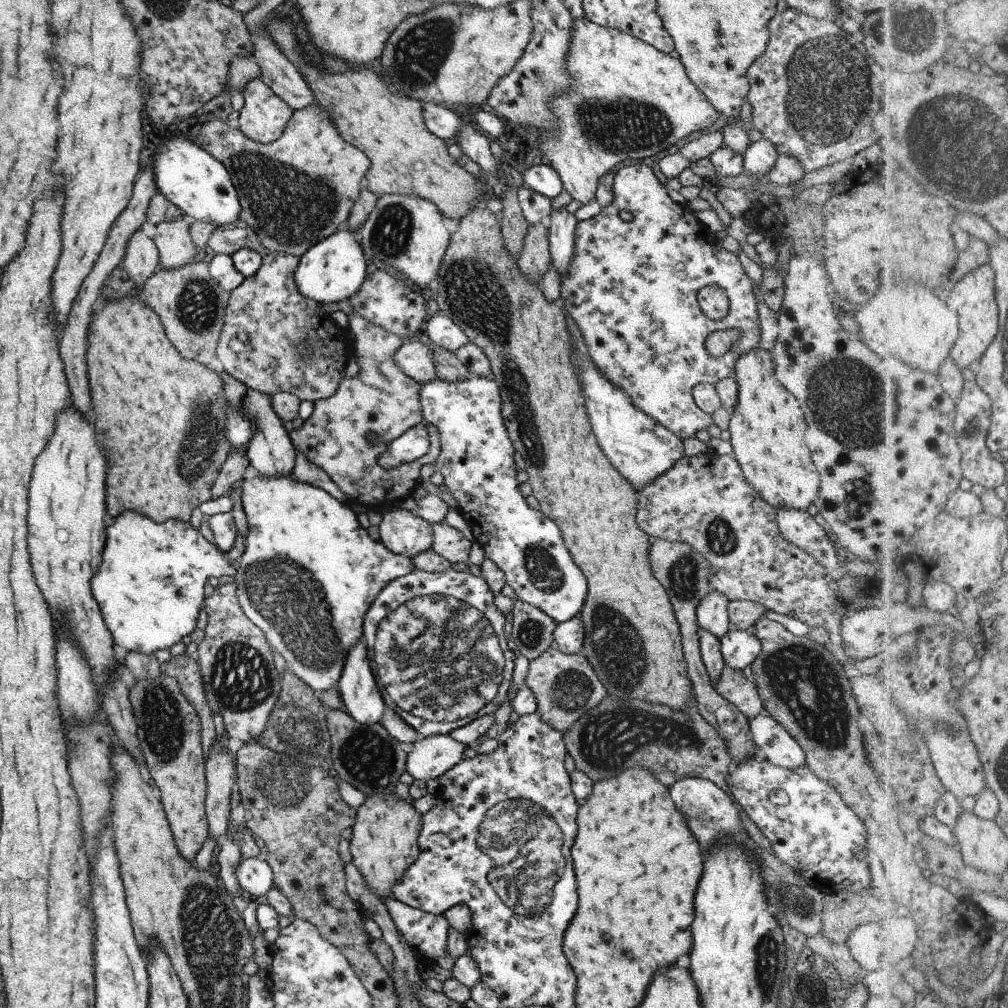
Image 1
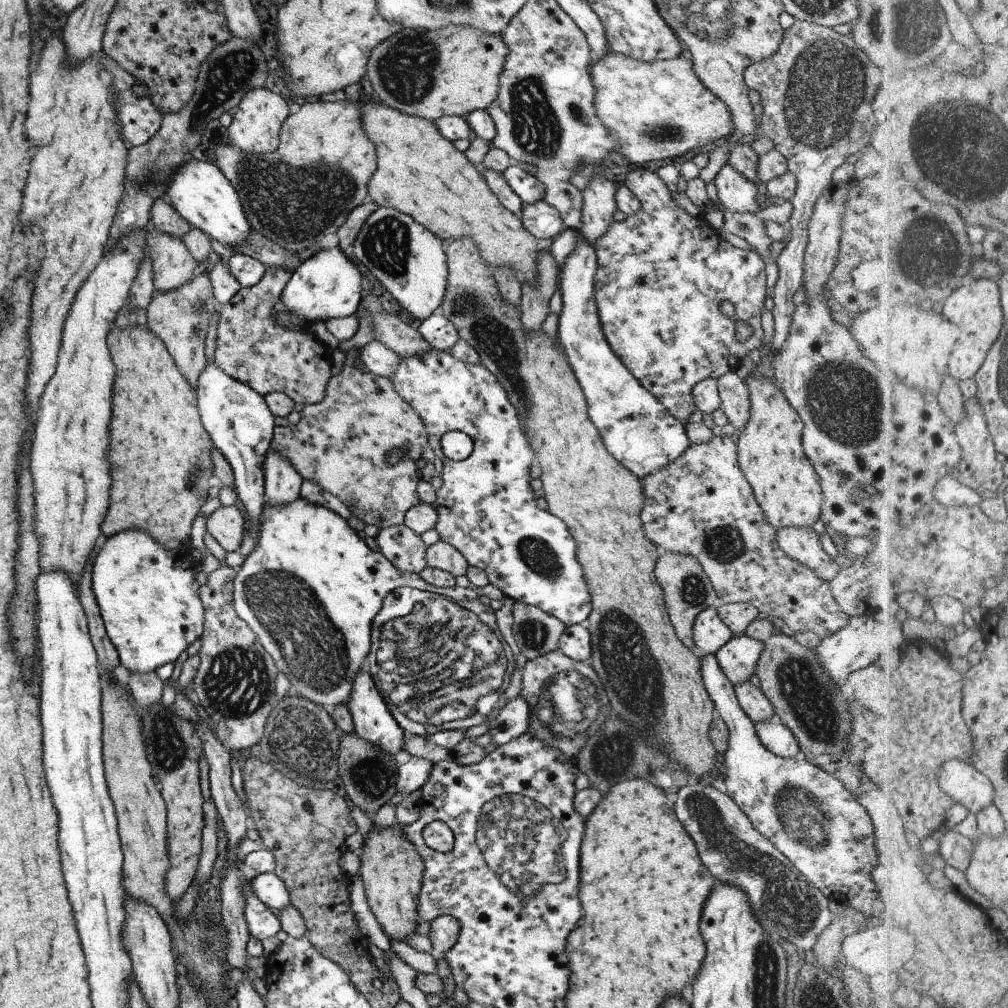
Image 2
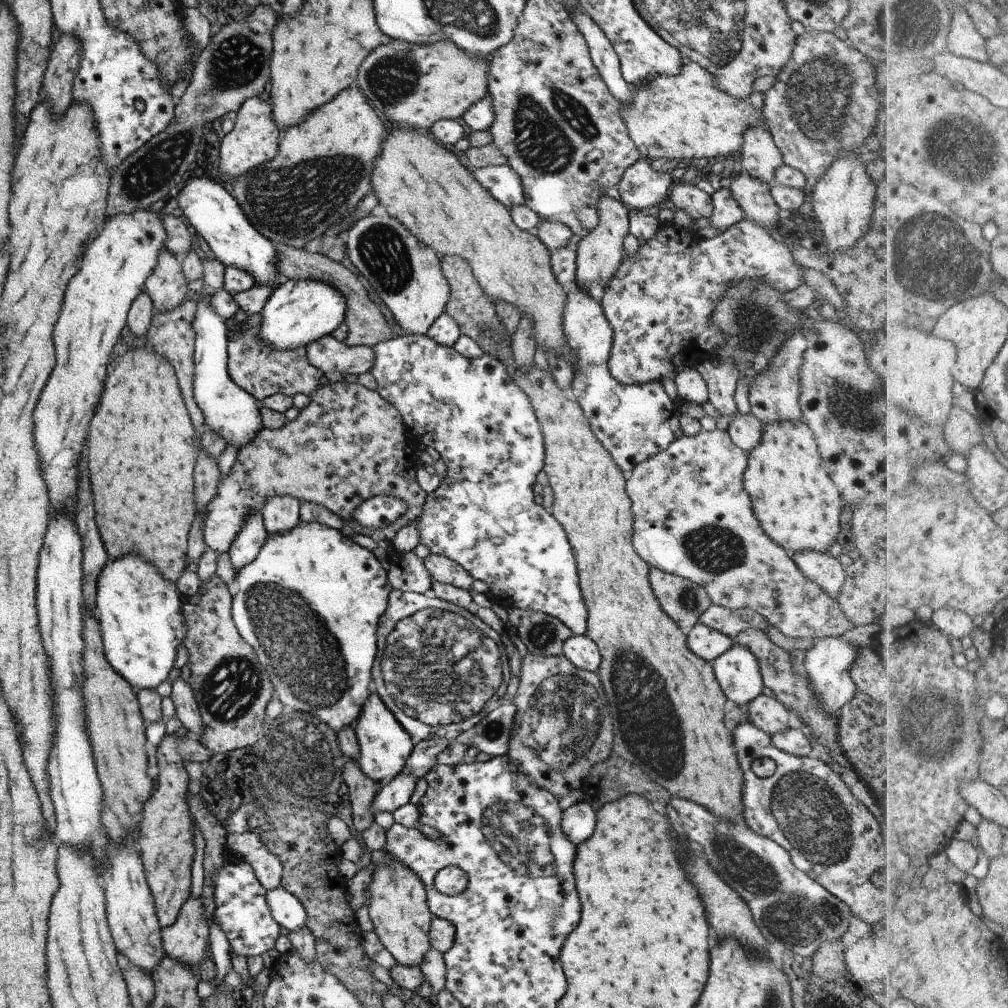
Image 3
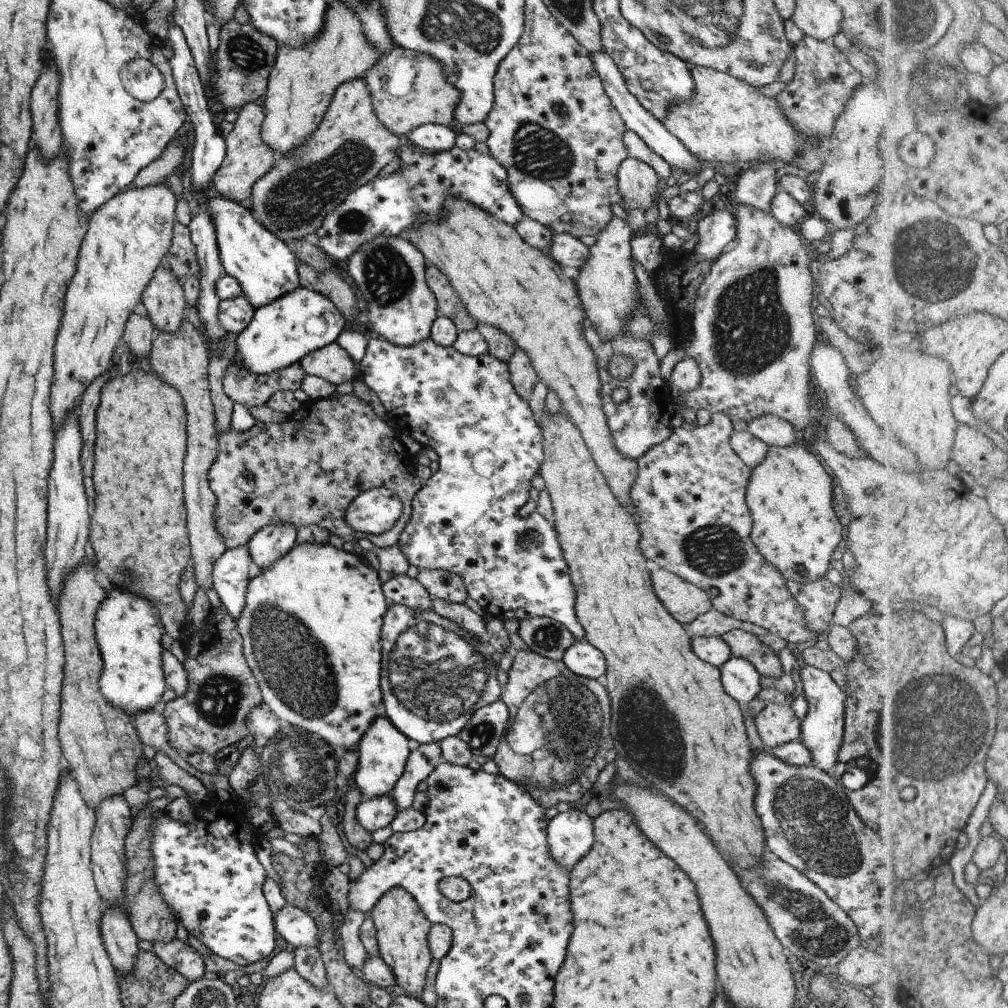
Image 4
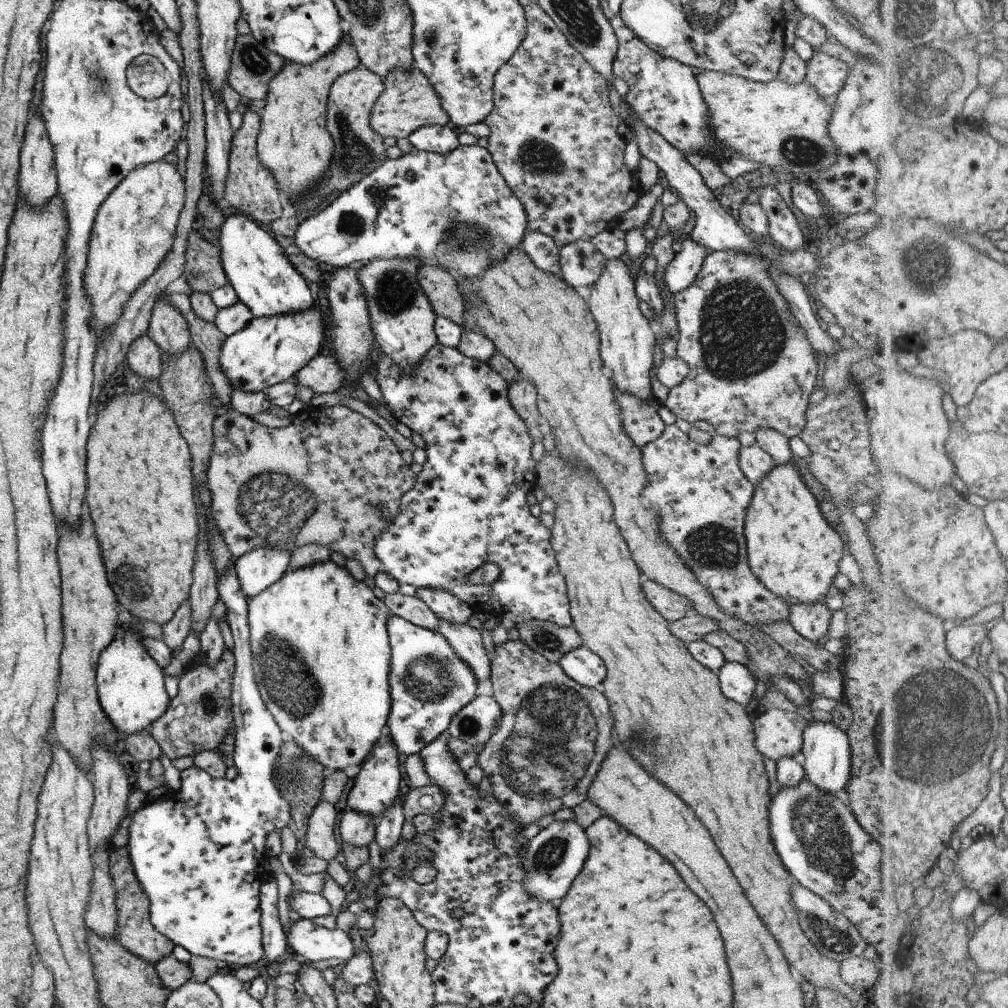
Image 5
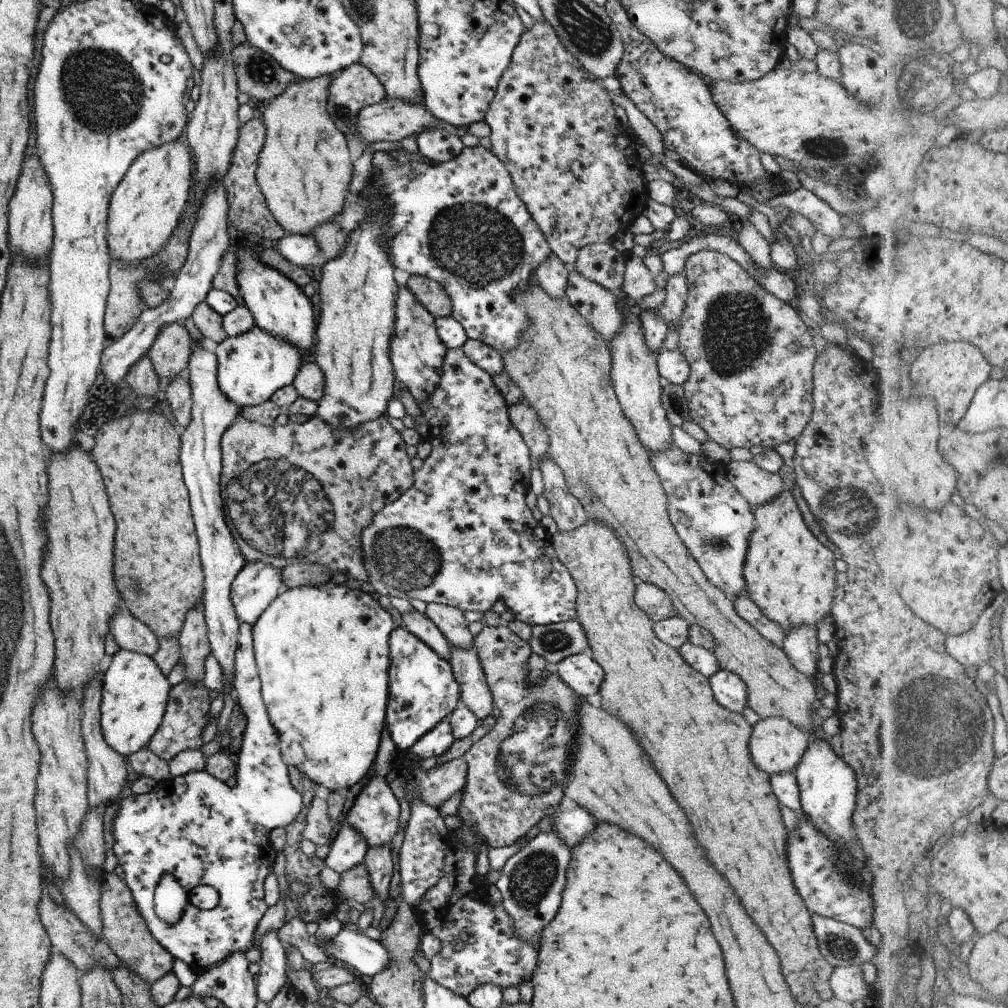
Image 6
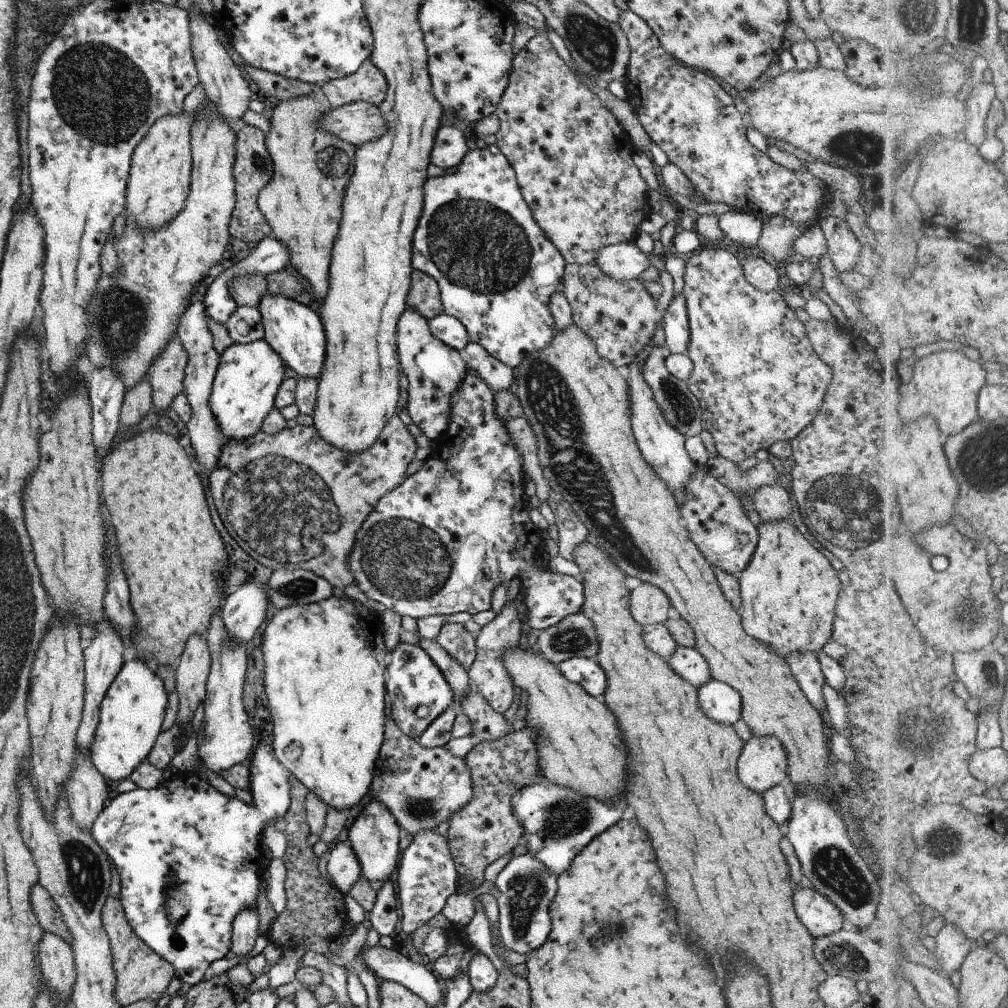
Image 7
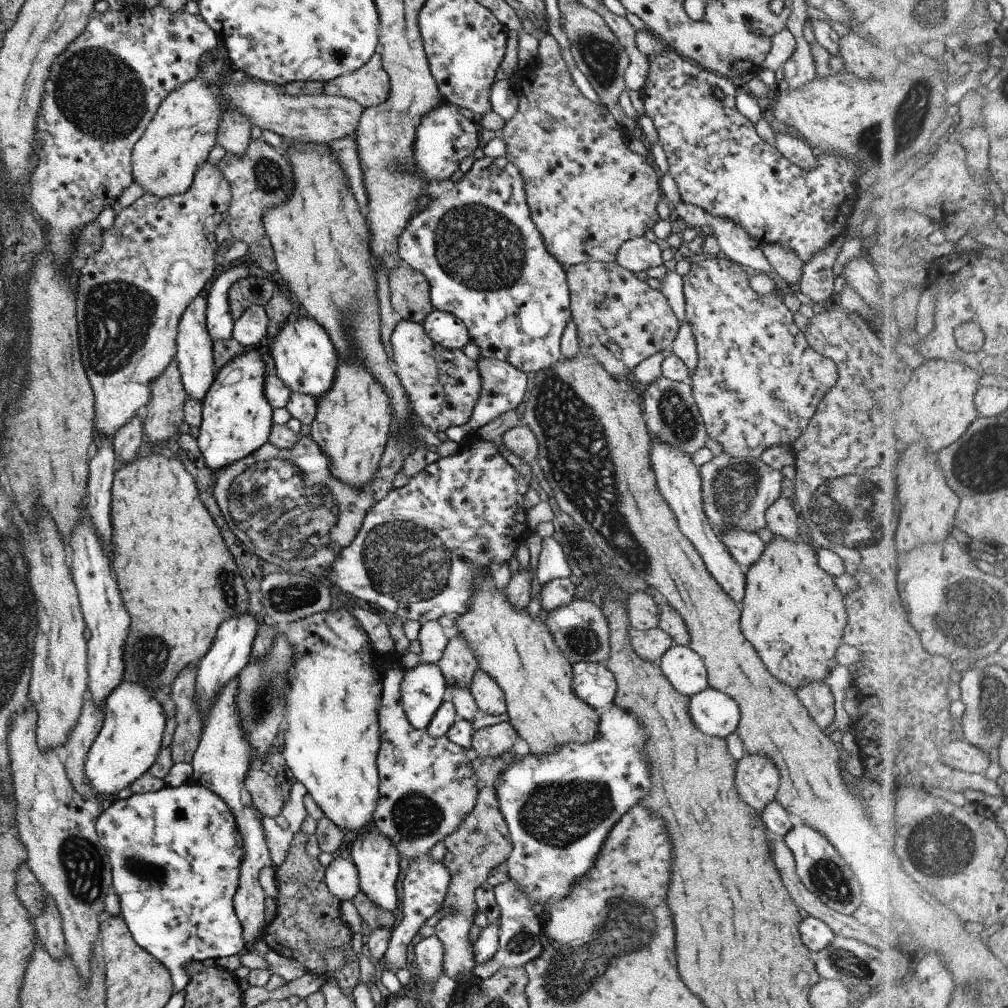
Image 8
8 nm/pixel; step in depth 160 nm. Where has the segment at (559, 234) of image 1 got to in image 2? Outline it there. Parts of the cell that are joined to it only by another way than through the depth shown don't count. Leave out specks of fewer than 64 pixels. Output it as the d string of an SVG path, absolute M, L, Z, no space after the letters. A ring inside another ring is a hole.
M575 231L575 246L563 258L558 276L561 310L556 328L556 340L563 347L563 356L573 373L584 399L589 420L597 429L607 452L638 479L677 458L689 446L684 424L675 420L658 400L655 400L619 362L607 344L597 320L593 300L593 280L596 255L581 232Z

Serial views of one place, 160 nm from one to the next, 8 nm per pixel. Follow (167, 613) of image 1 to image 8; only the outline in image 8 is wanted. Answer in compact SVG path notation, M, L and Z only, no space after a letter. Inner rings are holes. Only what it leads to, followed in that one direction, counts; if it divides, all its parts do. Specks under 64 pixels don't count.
M122 681L106 696L102 723L90 744L84 775L97 794L117 794L136 781L153 764L161 748L166 716L160 702L138 682Z

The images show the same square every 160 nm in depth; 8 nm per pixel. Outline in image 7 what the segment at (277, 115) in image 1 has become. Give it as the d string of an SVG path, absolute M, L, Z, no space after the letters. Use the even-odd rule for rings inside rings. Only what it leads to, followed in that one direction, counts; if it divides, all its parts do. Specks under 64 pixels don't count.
M241 124L236 130L235 154L232 166L234 207L227 228L231 237L238 238L245 243L253 242L253 244L257 244L262 238L272 236L267 221L256 205L259 189L262 189L267 181L270 181L271 176L271 159L265 146L264 135L263 131L252 125Z

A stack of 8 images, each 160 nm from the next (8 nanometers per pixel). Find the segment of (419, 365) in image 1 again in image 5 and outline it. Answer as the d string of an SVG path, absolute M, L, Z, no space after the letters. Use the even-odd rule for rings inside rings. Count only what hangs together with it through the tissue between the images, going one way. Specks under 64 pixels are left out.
M317 353L307 364L304 364L295 374L297 387L306 386L315 395L322 392L338 392L344 386L344 370L338 365L331 354Z

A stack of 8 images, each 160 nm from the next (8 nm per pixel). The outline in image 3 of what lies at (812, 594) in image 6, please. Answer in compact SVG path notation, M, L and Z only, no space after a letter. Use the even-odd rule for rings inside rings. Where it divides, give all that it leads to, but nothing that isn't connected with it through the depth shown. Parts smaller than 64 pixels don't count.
M797 419L769 422L760 430L759 446L747 455L742 477L743 490L751 500L753 516L763 534L775 546L781 546L787 556L803 550L827 553L831 545L838 542L842 500L819 460L809 428Z

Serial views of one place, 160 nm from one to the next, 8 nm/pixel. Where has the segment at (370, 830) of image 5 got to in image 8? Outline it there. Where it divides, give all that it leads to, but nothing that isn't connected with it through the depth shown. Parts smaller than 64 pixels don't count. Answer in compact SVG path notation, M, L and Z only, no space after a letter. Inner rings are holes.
M341 856L332 858L324 868L324 883L340 901L349 901L359 891L355 865Z

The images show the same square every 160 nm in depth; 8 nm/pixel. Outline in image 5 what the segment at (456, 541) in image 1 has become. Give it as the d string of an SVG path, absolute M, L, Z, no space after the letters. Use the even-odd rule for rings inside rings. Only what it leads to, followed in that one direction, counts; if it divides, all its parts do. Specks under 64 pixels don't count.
M419 587L415 594L433 611L437 619L463 624L473 613L466 602L443 589Z

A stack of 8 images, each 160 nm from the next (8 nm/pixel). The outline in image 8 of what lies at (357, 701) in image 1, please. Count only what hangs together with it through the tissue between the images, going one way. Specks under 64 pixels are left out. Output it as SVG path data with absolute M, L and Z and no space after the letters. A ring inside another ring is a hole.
M373 824L359 832L350 845L352 863L358 874L359 891L363 891L373 904L383 910L391 911L397 906L397 894L395 893L395 880L399 874L399 856L395 845L392 845L384 834L381 834Z

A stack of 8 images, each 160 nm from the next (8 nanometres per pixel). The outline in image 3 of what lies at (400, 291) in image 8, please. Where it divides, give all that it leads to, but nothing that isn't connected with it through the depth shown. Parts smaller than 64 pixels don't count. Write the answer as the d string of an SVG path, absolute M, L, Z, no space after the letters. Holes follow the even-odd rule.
M445 254L439 257L439 268L443 272L443 278L447 282L449 288L449 299L445 304L444 313L449 316L452 320L455 320L457 327L459 328L459 333L464 336L469 336L477 342L477 346L483 350L484 354L489 354L493 358L499 358L499 362L505 366L505 372L511 376L511 380L515 382L515 385L527 396L529 400L532 412L539 424L542 440L544 444L544 462L542 470L547 475L547 482L551 490L553 491L553 503L551 504L551 515L555 518L555 521L561 526L564 531L566 540L571 548L571 553L573 554L573 559L576 563L576 572L578 576L578 586L581 588L581 598L587 612L587 636L595 642L595 646L599 646L599 654L601 654L601 664L597 668L599 672L599 680L603 684L603 692L605 692L605 698L607 698L607 708L610 711L610 720L612 726L612 752L615 752L619 758L635 764L641 772L647 772L647 776L657 782L659 786L663 786L669 794L673 796L681 796L681 798L687 798L687 800L695 800L699 802L701 806L707 806L707 810L711 810L711 816L725 816L729 822L739 822L742 818L743 806L742 806L742 780L741 770L739 770L739 764L735 762L735 750L731 746L731 734L725 730L723 722L721 722L721 716L723 716L723 704L725 704L725 696L719 684L715 681L715 676L713 670L711 669L711 664L701 658L695 656L689 651L686 644L686 636L682 634L681 630L673 624L673 620L668 618L661 612L655 596L651 588L649 588L649 582L647 582L648 573L651 568L635 554L633 546L631 546L632 538L632 524L633 524L633 514L631 513L631 502L627 497L624 490L624 479L622 478L622 471L617 467L617 464L611 460L611 456L605 451L605 448L599 444L595 439L595 436L591 433L590 427L588 426L585 416L583 416L583 410L579 407L579 404L574 401L567 390L560 390L555 386L553 378L549 376L549 371L539 370L535 365L528 370L527 373L521 374L513 360L511 360L511 350L510 343L511 338L507 335L503 324L501 324L500 319L495 314L494 304L485 294L483 290L479 288L479 284L475 282L473 274L471 274L471 268L467 266L467 262L463 262L463 258L455 256L455 254Z

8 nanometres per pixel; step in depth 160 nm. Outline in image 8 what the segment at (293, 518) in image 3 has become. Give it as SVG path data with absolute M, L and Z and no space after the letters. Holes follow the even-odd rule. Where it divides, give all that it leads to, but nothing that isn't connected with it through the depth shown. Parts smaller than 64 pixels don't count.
M241 613L224 620L215 631L207 652L198 660L195 675L196 703L202 716L208 711L214 694L250 662L250 648L256 635L256 620L249 613Z

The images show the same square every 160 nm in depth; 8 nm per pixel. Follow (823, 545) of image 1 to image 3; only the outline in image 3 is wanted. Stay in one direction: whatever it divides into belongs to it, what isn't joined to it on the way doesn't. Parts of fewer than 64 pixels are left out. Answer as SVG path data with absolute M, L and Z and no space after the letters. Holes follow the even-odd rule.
M803 550L793 552L790 558L795 562L797 570L803 574L803 578L811 580L815 586L821 588L821 592L827 594L827 598L836 600L839 588L843 584L843 567L838 558L832 558L828 553Z

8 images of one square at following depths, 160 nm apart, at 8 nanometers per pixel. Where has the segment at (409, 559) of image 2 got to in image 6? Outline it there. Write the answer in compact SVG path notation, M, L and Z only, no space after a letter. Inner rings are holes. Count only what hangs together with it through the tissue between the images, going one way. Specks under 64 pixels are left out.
M411 609L406 613L401 613L402 625L413 633L424 645L431 647L441 658L448 662L448 646L446 638L440 630L423 613Z

